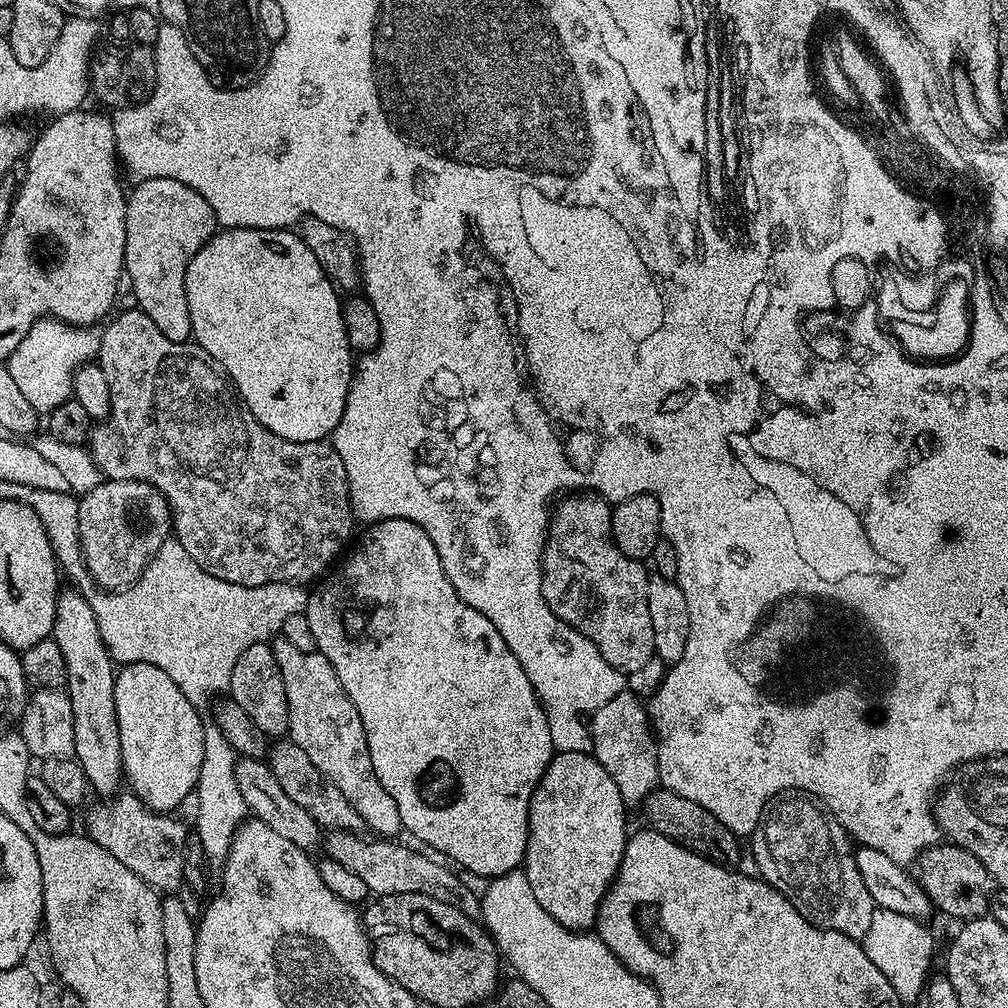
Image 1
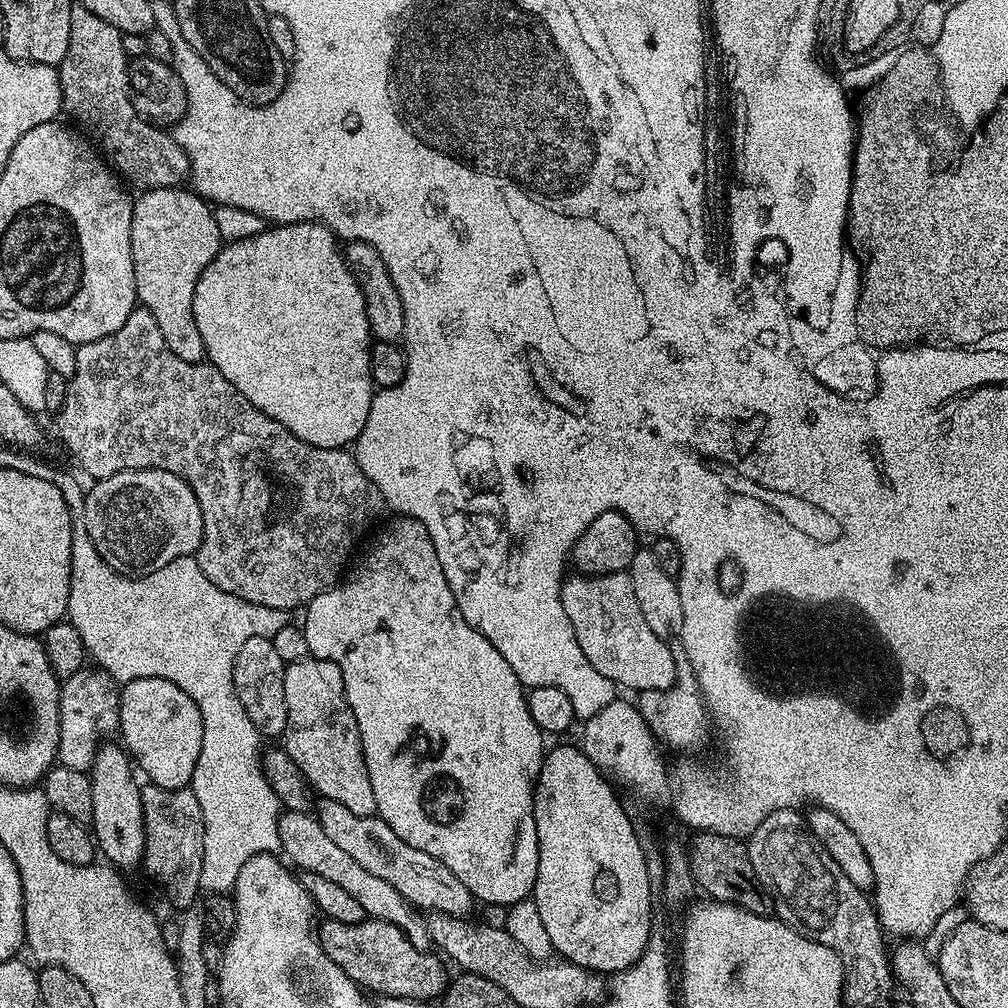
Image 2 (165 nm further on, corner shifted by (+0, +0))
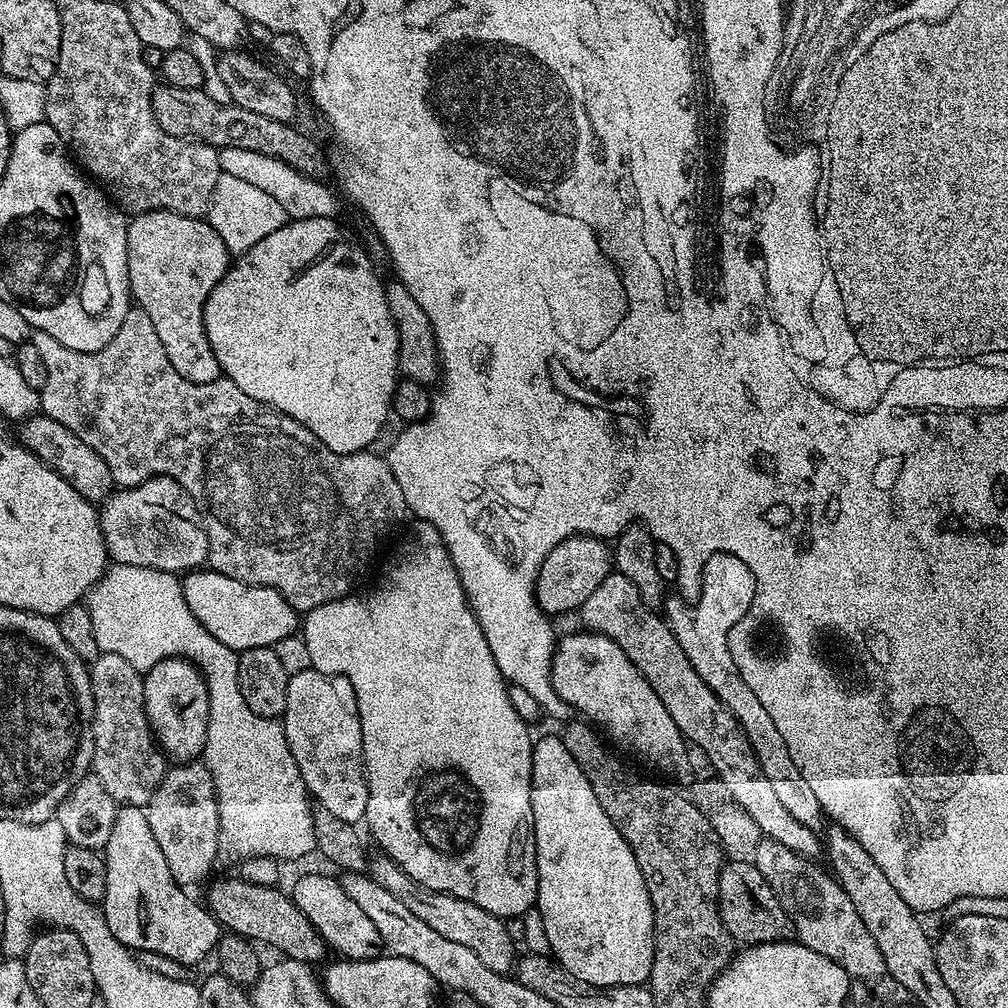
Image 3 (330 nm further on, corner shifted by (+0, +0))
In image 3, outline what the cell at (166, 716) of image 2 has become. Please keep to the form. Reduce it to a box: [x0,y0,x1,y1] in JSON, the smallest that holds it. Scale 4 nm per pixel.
[144,660,208,764]

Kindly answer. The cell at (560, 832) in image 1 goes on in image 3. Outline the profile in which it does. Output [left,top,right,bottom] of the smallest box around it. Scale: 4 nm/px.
[530,735,654,988]

